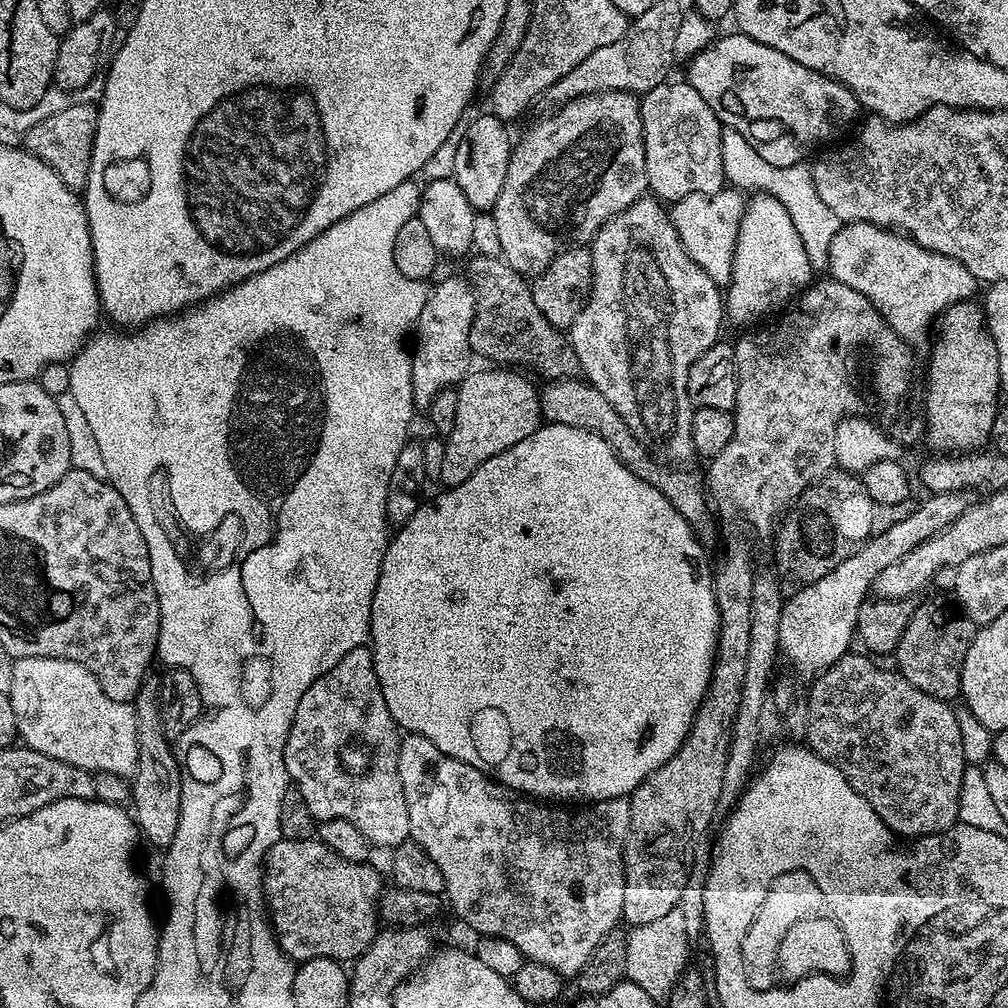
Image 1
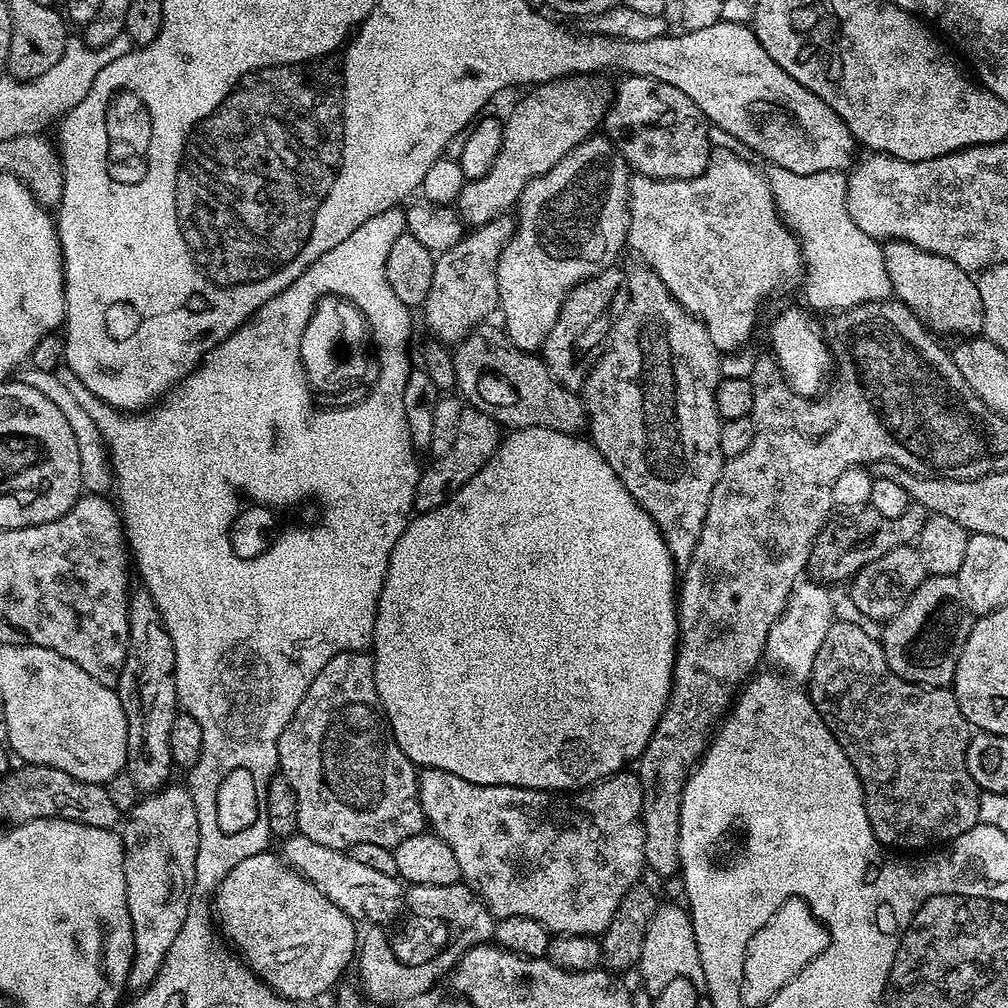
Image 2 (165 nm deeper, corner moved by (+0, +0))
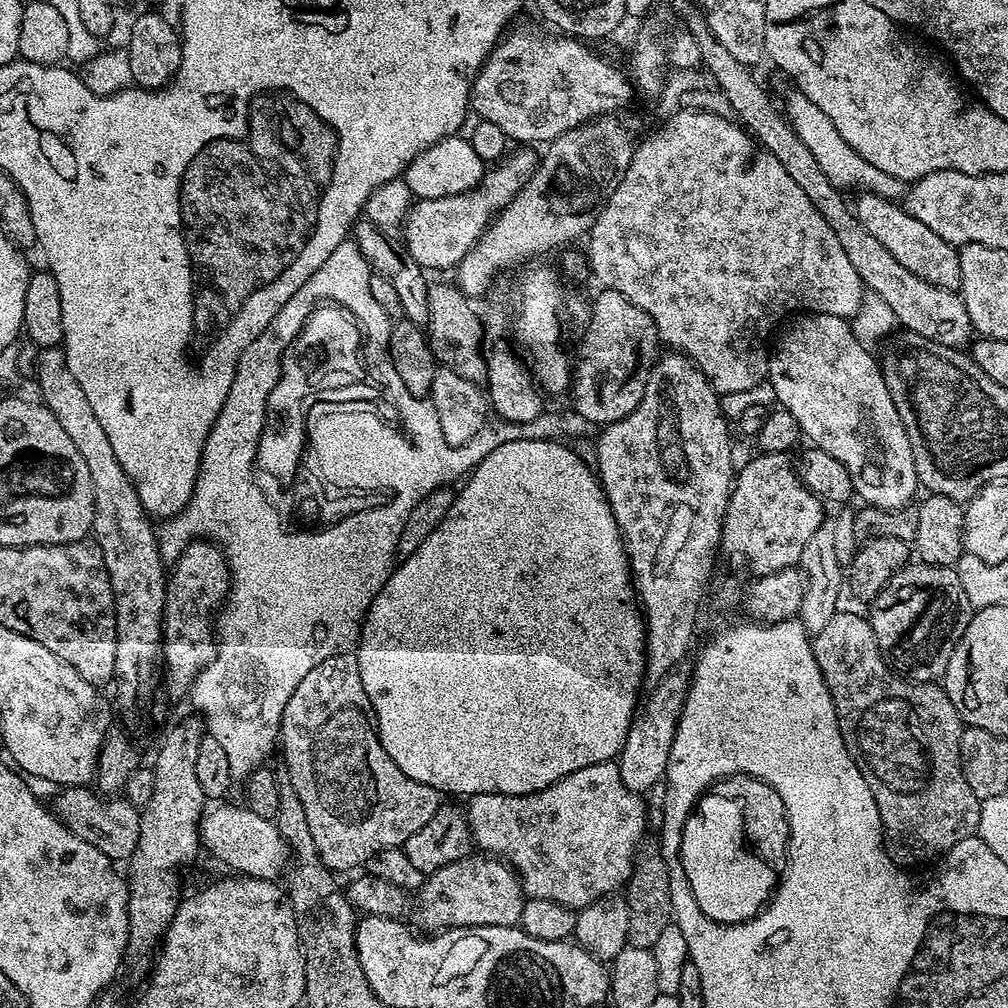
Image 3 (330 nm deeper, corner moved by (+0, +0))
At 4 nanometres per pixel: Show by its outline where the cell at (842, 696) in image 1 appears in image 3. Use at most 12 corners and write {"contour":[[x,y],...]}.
{"contour":[[871,619],[812,640],[898,866],[977,835],[966,727]]}

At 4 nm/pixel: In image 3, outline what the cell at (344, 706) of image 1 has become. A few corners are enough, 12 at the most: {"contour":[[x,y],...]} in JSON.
{"contour":[[358,658],[318,662],[278,744],[333,873],[403,848],[441,793],[394,766]]}

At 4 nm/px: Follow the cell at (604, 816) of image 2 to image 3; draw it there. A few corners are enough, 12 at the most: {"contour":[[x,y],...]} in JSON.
{"contour":[[607,760],[467,797],[472,843],[527,899],[619,893],[645,797]]}

